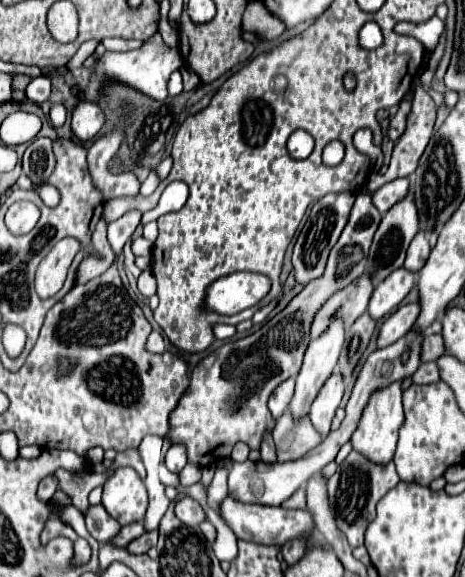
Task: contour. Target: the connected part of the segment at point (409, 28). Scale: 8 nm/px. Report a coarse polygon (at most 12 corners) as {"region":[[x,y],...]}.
{"region":[[434,16],[424,24],[400,22],[398,34],[418,38],[434,50],[444,34],[444,22]]}

